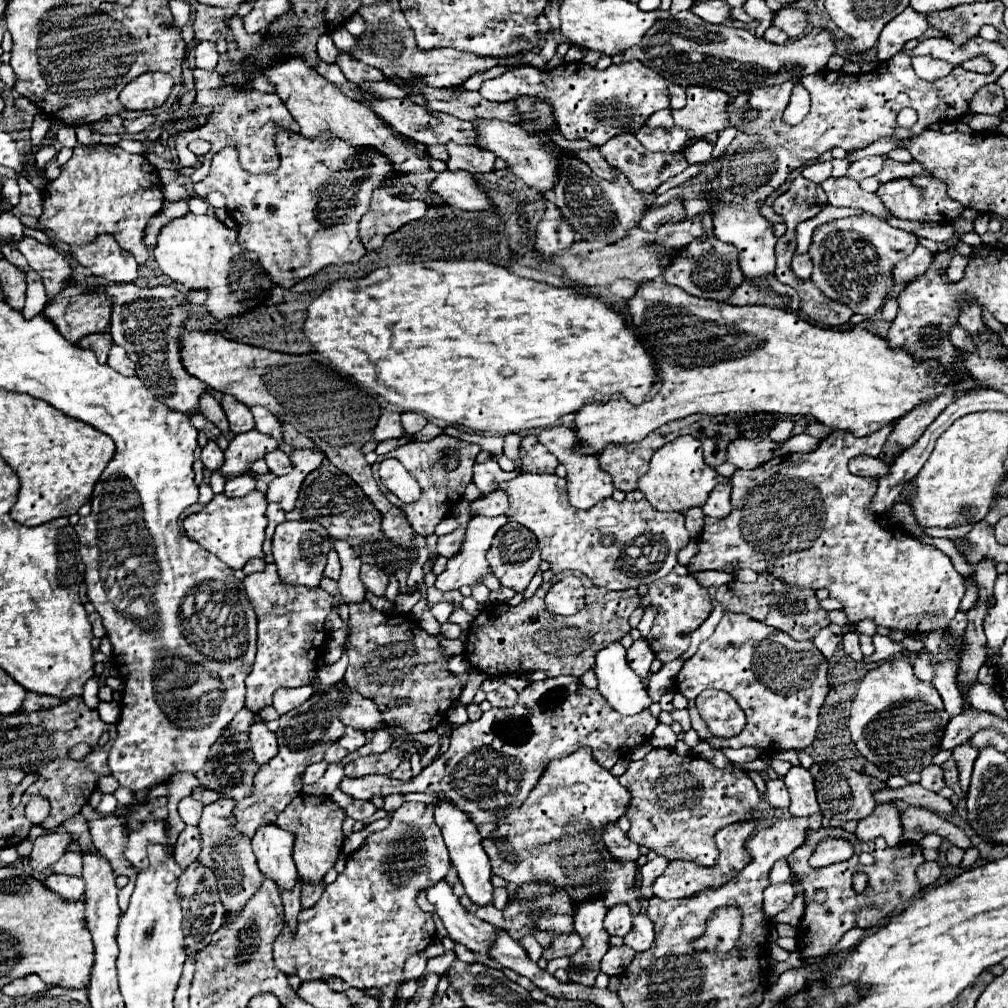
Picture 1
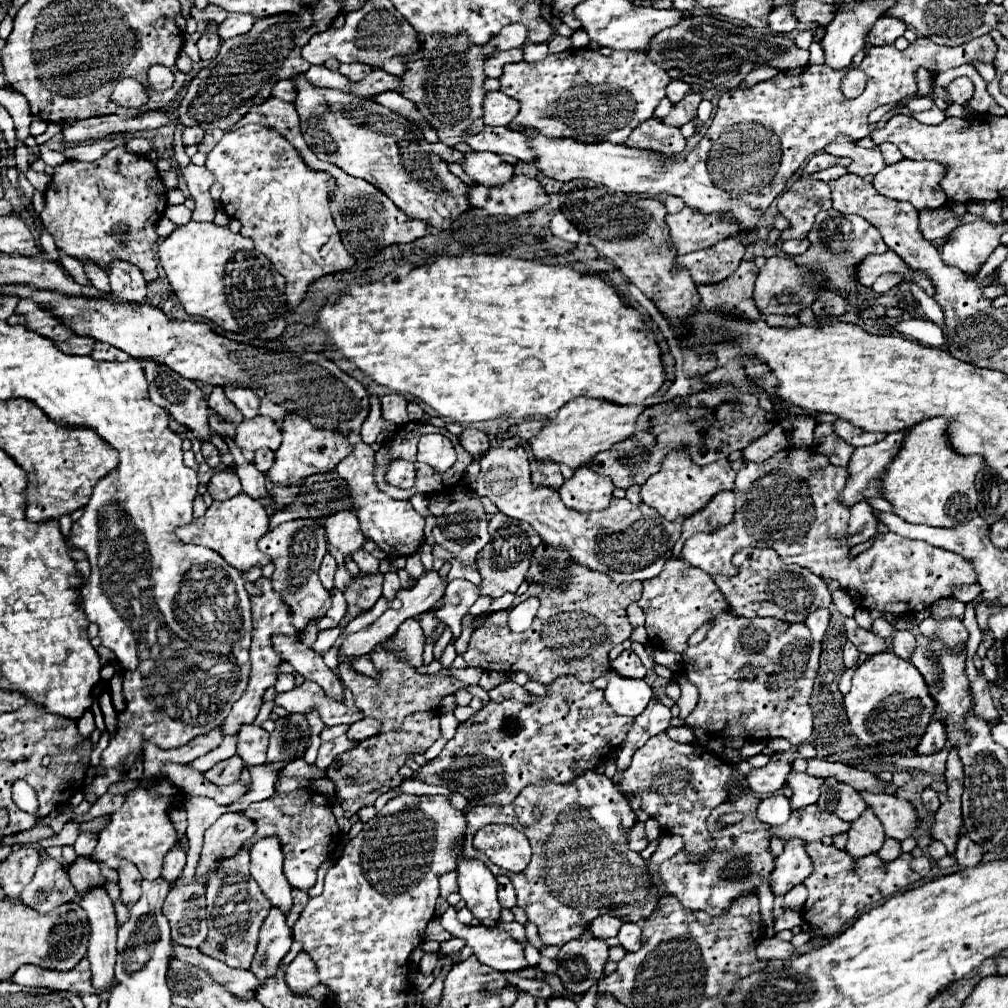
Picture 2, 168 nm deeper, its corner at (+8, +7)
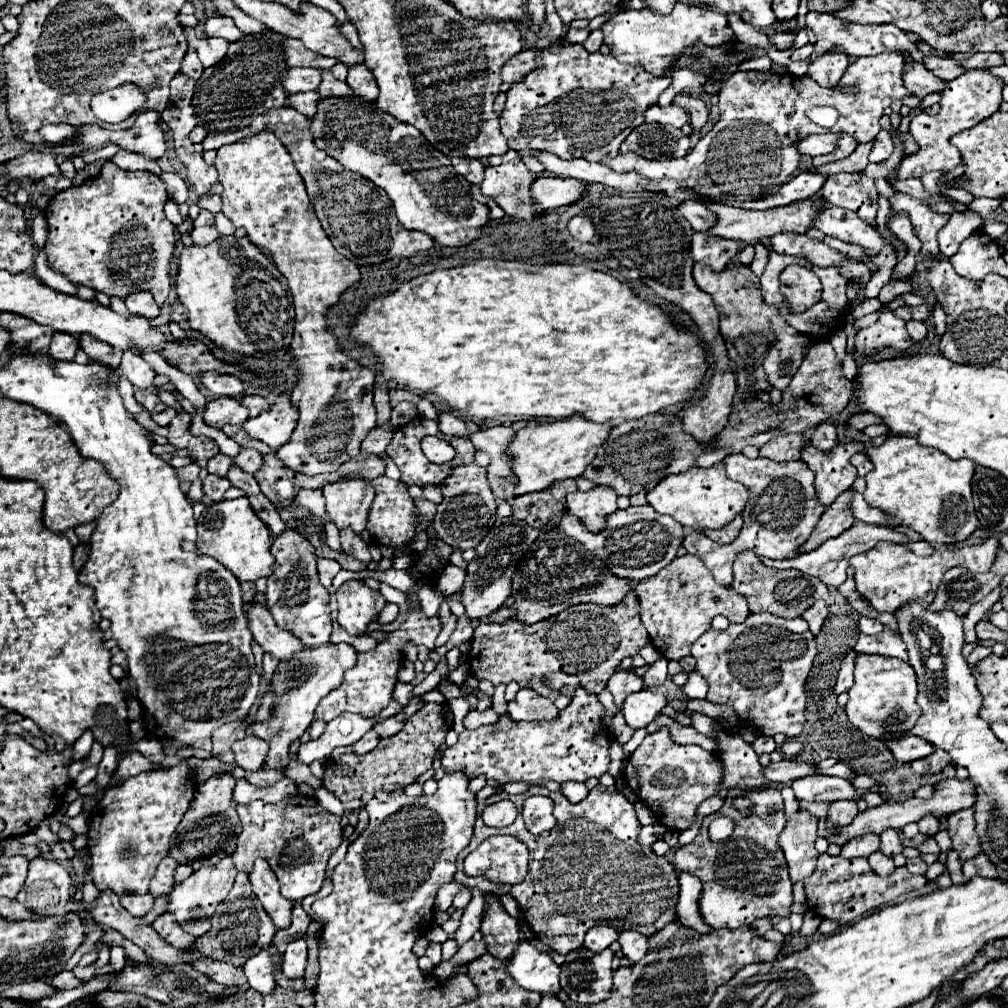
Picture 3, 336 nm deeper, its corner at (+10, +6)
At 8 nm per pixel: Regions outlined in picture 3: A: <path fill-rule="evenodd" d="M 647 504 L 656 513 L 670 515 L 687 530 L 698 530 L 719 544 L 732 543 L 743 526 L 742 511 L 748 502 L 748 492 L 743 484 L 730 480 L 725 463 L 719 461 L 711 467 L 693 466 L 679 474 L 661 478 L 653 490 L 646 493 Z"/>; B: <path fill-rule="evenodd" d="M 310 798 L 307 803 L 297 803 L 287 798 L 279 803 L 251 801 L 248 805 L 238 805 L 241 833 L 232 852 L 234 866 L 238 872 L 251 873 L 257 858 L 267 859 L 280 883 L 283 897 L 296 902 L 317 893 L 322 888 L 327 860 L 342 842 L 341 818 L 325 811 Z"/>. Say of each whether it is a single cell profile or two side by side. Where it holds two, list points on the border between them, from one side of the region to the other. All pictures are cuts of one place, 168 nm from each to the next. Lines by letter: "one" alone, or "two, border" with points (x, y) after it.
A: two, border (741, 514), (738, 514), (731, 521), (718, 528), (708, 527), (699, 530)
B: one

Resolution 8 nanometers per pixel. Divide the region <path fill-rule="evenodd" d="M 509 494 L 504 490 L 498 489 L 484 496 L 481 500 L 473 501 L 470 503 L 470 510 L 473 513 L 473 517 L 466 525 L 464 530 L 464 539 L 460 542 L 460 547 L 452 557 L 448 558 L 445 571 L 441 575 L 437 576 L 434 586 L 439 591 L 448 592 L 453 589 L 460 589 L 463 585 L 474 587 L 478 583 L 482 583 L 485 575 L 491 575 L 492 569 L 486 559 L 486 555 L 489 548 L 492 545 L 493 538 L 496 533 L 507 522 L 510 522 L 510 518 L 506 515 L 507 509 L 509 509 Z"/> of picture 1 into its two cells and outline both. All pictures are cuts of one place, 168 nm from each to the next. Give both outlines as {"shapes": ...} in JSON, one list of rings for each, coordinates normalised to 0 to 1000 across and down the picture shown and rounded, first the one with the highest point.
{"shapes":[[[[494,485],[480,492],[477,496],[466,499],[466,506],[471,511],[480,511],[484,513],[502,510],[505,505],[505,490],[500,486]]],[[[502,510],[492,511],[488,513],[480,511],[471,511],[462,521],[460,526],[460,535],[456,538],[456,543],[448,553],[444,554],[443,562],[441,566],[438,570],[434,571],[431,581],[436,586],[444,587],[449,584],[456,584],[459,580],[470,582],[474,578],[478,578],[481,570],[487,570],[488,564],[482,555],[482,551],[485,544],[488,541],[489,534],[492,529],[497,525],[503,518],[506,518],[506,514]]]]}

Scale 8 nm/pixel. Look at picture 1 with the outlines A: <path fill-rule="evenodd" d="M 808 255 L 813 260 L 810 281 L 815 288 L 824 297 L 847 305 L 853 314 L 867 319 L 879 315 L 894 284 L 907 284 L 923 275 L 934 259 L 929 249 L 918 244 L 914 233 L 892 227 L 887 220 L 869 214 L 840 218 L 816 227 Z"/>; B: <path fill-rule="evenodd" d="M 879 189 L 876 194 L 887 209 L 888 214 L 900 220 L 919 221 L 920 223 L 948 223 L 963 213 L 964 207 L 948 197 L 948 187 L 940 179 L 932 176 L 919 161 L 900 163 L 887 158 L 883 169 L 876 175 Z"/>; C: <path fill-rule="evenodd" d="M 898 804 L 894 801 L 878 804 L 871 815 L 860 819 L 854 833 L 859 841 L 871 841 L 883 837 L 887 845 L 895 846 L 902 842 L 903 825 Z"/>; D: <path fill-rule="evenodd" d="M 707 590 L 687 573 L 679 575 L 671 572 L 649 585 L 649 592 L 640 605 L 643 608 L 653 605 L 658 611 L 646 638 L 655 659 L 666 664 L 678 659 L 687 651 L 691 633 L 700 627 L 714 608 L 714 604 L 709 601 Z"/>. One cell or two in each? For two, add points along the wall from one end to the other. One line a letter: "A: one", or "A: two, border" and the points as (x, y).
A: two, border (918, 244), (893, 268), (894, 283)
B: two, border (931, 176), (895, 179), (880, 184)
C: one
D: one

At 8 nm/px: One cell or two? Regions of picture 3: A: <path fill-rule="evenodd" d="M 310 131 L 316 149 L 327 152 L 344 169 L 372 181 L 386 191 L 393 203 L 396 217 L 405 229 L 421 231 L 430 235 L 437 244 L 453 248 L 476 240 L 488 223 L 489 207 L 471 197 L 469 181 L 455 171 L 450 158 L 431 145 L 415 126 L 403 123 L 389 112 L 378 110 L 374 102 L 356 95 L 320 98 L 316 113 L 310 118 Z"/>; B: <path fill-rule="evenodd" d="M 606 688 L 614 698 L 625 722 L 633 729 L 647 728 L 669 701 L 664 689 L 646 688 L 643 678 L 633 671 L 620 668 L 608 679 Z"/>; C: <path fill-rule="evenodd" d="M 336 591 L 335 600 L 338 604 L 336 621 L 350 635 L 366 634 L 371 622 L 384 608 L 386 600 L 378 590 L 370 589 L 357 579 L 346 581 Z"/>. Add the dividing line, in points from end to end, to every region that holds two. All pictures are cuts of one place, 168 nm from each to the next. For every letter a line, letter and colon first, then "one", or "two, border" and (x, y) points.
A: one
B: two, border (645, 687), (630, 693), (622, 702), (620, 709)
C: one

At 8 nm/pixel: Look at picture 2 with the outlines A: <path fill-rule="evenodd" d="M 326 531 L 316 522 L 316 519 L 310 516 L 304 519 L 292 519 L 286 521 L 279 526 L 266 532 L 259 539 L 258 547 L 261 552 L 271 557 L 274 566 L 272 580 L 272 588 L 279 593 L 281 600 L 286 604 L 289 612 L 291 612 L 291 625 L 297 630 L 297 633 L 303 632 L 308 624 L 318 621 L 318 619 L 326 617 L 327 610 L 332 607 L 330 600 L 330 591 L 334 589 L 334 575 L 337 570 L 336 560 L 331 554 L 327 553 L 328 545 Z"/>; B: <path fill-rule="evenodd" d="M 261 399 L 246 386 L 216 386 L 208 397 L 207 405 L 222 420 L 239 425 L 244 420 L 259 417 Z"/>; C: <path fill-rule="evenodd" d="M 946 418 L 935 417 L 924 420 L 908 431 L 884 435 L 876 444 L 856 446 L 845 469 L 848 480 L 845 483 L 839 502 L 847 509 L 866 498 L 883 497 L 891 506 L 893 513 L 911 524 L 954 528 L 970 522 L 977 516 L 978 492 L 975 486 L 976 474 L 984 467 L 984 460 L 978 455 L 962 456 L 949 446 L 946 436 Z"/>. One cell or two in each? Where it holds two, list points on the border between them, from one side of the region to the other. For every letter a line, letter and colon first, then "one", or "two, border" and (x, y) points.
A: two, border (326, 552), (319, 565), (317, 574), (322, 585), (329, 591)
B: two, border (223, 387), (222, 392), (242, 413), (244, 419)
C: two, border (906, 431), (896, 454), (884, 467), (884, 472), (881, 475), (880, 495)

